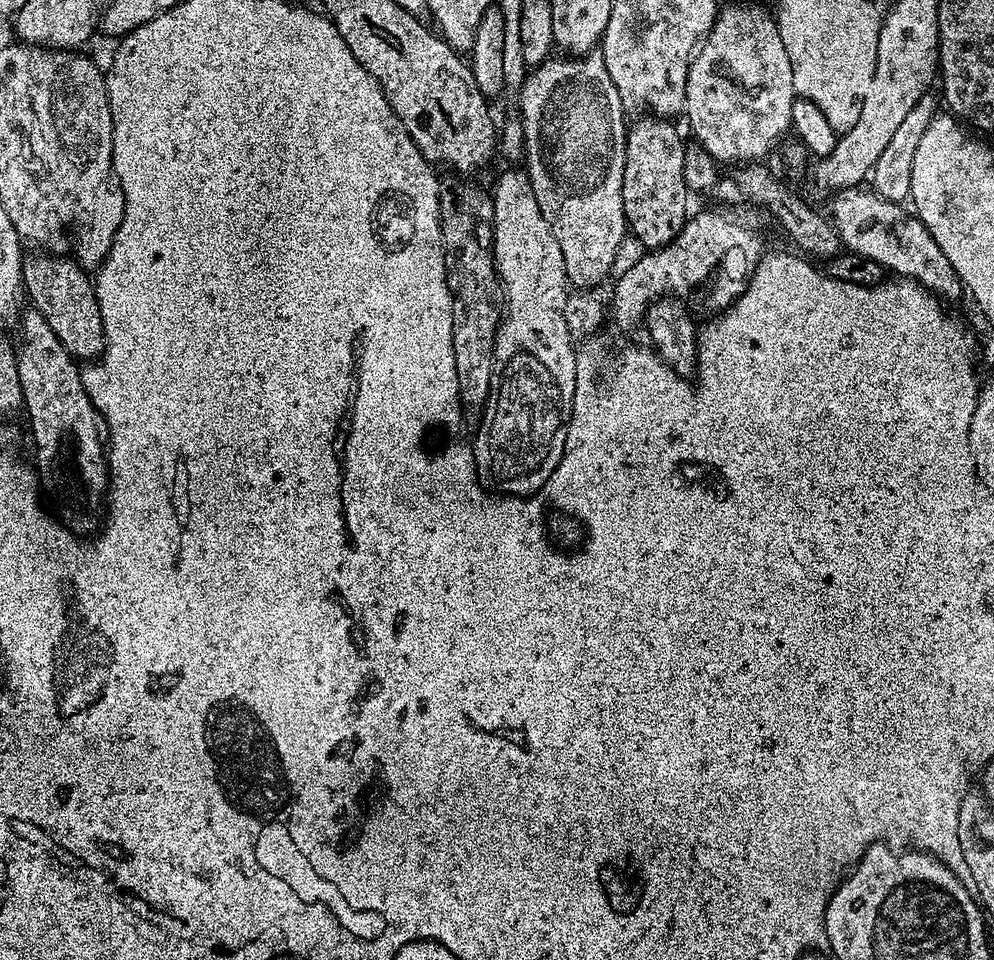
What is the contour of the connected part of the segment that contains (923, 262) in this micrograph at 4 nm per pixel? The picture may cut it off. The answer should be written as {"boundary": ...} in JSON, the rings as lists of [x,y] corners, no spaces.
{"boundary":[[[864,187],[839,189],[832,200],[830,219],[840,236],[841,245],[849,253],[873,259],[886,270],[893,269],[899,277],[919,281],[943,299],[956,300],[960,294],[962,296],[964,287],[950,265],[950,258],[938,250],[938,242],[934,242],[930,230],[926,230],[915,211],[909,210],[903,203],[887,200],[871,187]]]}

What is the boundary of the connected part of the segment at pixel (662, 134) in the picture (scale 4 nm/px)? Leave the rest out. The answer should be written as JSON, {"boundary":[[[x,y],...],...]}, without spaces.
{"boundary":[[[644,114],[641,120],[627,125],[626,166],[622,174],[622,206],[629,233],[645,245],[645,249],[662,248],[682,230],[690,215],[690,193],[684,177],[685,137],[676,133],[671,119]]]}

